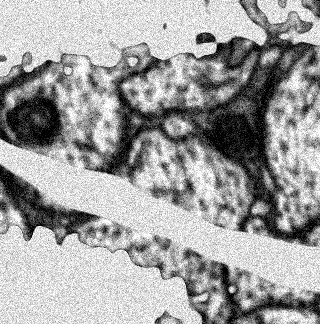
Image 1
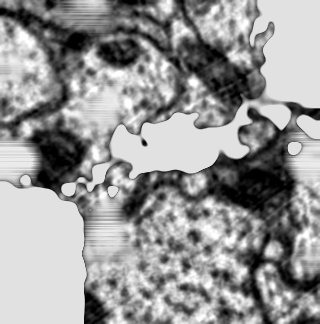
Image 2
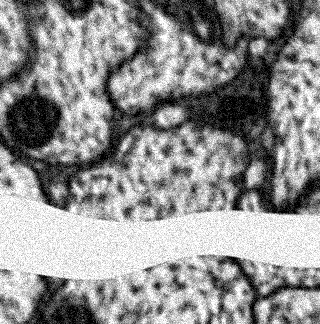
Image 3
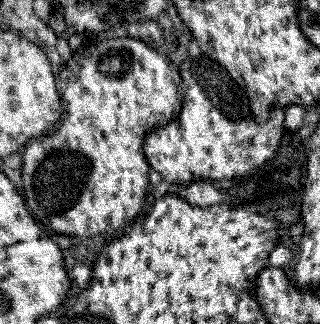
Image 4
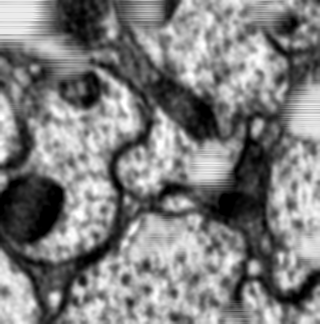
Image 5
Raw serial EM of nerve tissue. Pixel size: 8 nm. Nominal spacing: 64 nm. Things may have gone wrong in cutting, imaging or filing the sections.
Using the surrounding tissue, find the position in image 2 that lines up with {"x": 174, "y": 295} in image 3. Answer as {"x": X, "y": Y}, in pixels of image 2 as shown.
{"x": 181, "y": 320}

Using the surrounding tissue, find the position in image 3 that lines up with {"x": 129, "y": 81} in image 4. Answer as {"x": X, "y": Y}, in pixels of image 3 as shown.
{"x": 92, "y": 17}

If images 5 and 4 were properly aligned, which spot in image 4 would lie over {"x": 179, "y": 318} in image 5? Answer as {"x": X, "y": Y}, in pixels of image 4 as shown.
{"x": 196, "y": 299}

